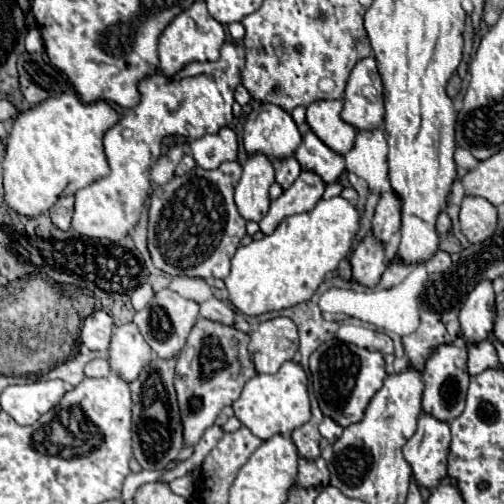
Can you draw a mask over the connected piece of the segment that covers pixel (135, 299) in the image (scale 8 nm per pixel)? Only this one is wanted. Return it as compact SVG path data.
M149 283L141 285L141 287L135 289L135 293L131 295L131 305L133 305L133 309L141 309L141 307L145 307L147 301L149 301L151 297L153 297L153 289L151 289L151 285L149 285Z

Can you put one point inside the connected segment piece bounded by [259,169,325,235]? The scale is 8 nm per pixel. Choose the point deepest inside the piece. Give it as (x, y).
(307, 190)

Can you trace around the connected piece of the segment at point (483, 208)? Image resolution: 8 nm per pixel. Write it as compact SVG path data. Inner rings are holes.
M463 197L459 221L461 233L471 243L481 243L495 231L497 209L483 197Z

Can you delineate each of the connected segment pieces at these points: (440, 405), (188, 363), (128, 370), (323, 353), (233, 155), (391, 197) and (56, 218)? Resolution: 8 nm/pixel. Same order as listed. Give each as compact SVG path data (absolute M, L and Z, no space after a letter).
M441 343L437 345L431 355L425 359L423 369L423 411L431 413L433 417L439 417L441 421L451 421L463 413L465 407L465 395L469 387L469 373L467 373L467 349L455 347L453 343Z
M199 319L179 353L175 369L175 389L185 427L185 445L193 445L213 425L219 411L239 399L243 385L257 375L249 355L249 335L223 323Z
M125 323L117 327L109 345L111 371L119 373L125 381L133 381L147 361L151 361L151 347L145 343L137 325Z
M339 339L323 343L309 359L313 389L319 401L323 415L337 421L341 427L347 427L359 421L371 401L371 397L383 387L387 377L385 361L379 351L369 351Z
M229 127L189 143L193 159L203 169L217 169L223 161L237 161L237 137Z
M389 189L381 193L379 203L375 207L375 217L373 217L373 235L383 241L385 245L386 265L397 253L401 237L401 205L399 195Z
M69 195L69 197L59 197L59 201L51 207L49 215L53 219L53 223L67 231L71 227L71 219L73 219L73 211L75 211L75 197Z

